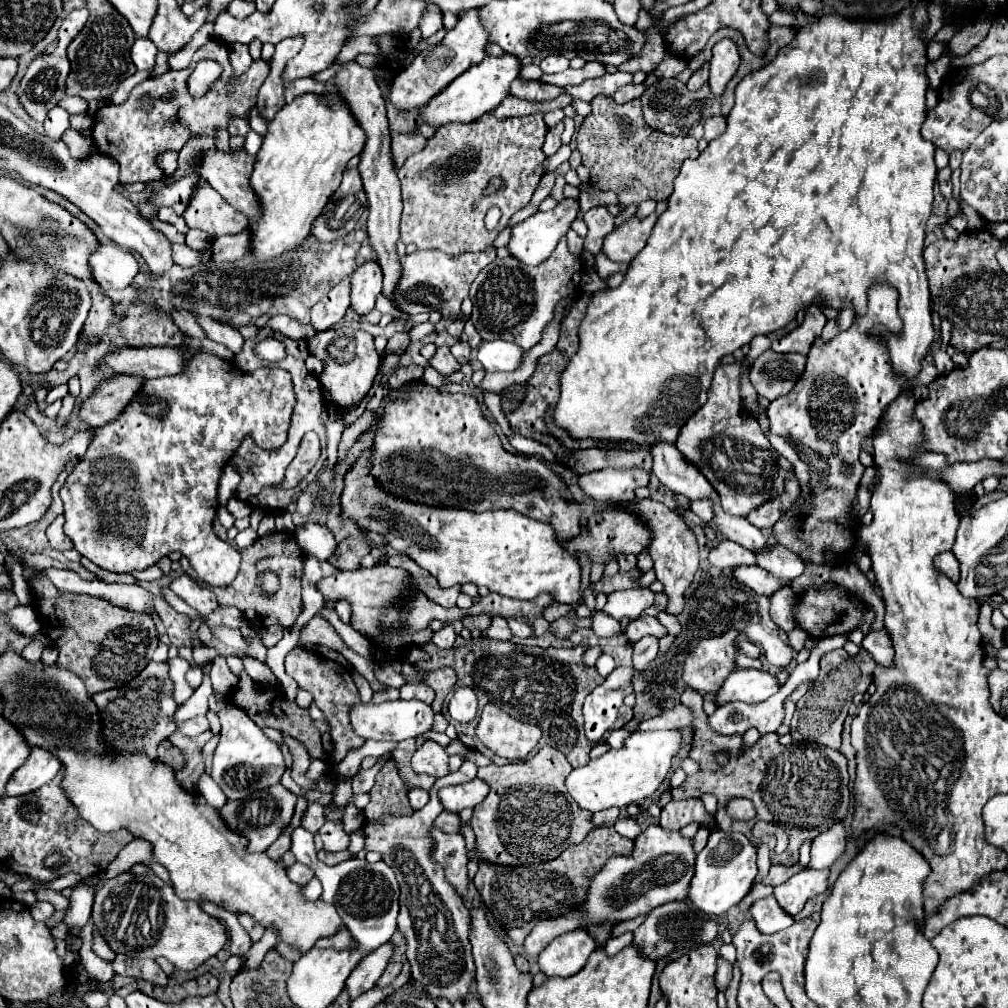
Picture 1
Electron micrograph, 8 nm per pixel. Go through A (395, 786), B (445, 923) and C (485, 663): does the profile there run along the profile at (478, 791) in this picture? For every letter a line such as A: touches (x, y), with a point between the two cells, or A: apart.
A: apart
B: touches (449, 785)
C: apart

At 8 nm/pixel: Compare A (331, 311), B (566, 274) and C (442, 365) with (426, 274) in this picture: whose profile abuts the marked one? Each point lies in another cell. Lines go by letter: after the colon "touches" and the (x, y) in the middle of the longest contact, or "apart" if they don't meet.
A: apart
B: touches (478, 273)
C: apart

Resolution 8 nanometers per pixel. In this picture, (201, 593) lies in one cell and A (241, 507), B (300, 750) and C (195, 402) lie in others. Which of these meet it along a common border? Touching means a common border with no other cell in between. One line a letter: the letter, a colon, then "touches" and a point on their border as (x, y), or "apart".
A: apart
B: apart
C: touches (204, 584)

